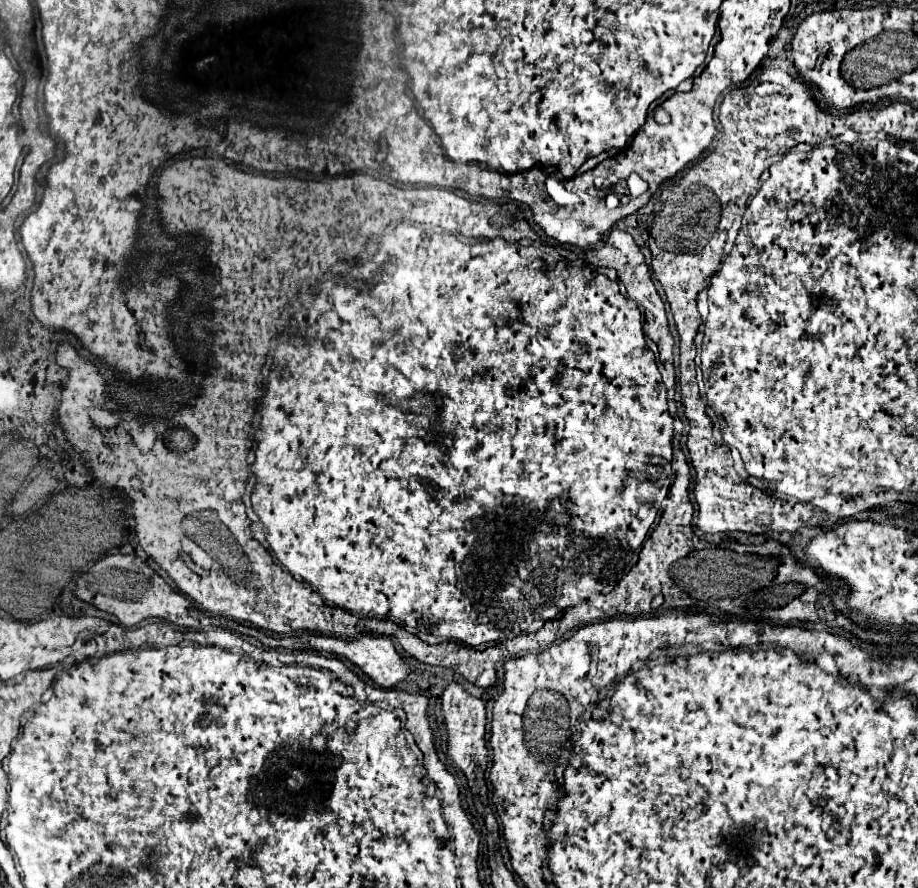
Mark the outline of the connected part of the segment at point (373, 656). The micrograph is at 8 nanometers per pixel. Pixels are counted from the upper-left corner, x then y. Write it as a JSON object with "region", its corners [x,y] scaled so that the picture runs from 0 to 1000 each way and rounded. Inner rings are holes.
{"region":[[[399,715],[399,717],[386,720],[386,722],[373,722],[373,720],[364,720],[364,717],[338,717],[338,729],[349,733],[349,735],[364,735],[364,738],[381,742],[399,760],[403,760],[414,774],[420,774],[420,776],[429,774],[431,769],[442,765],[449,756],[447,747],[440,740],[436,740],[436,735],[431,733],[427,720],[423,720],[423,717],[403,717],[403,715]],[[412,729],[416,729],[416,731],[412,731]]]}

